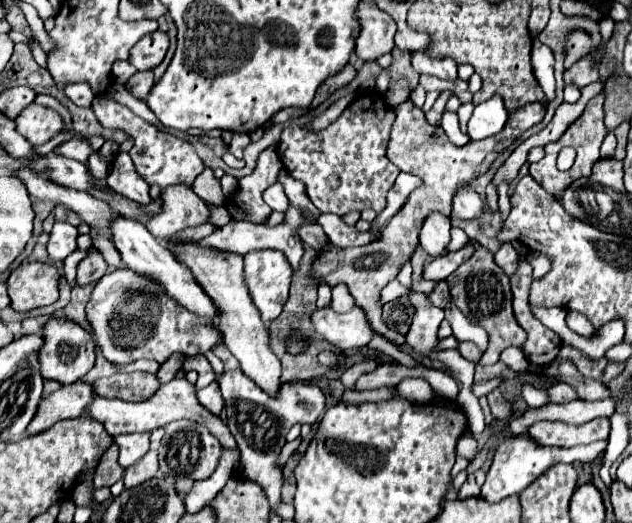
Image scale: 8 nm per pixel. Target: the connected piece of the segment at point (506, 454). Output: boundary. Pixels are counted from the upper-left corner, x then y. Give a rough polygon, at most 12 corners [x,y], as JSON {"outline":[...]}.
{"outline":[[509,437],[495,451],[481,497],[501,501],[557,463],[587,463],[605,441],[571,449]]}

